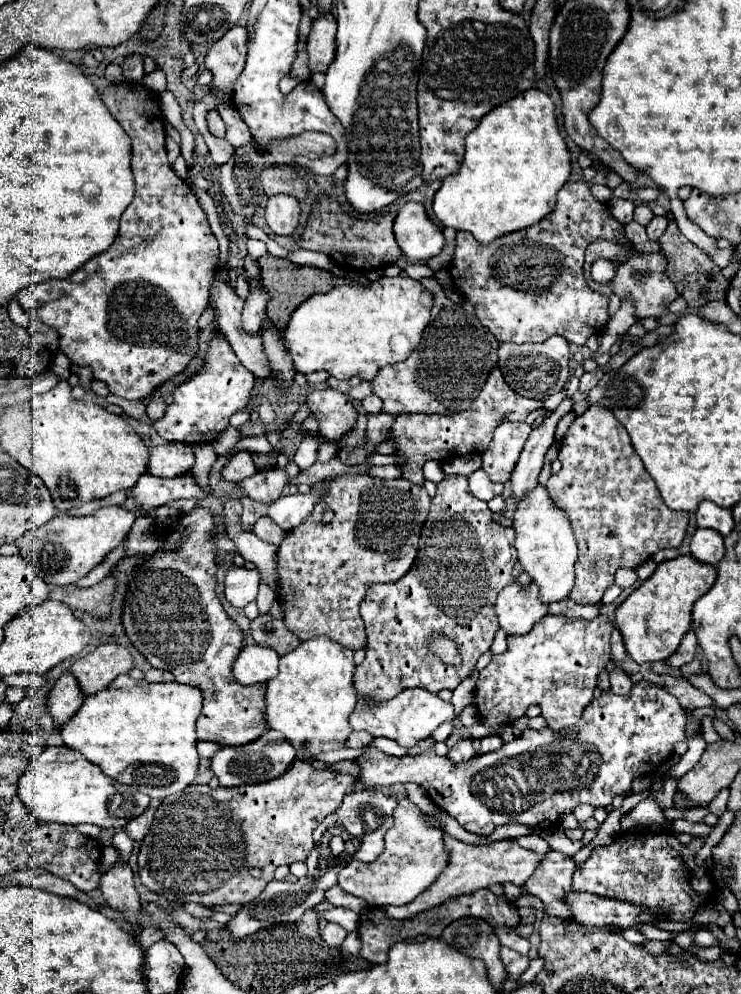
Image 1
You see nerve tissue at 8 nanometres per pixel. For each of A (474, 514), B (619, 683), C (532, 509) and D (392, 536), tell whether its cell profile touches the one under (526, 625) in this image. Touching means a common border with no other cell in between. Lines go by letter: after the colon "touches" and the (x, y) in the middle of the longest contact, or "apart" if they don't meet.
A: touches (495, 602)
B: apart
C: touches (538, 594)
D: apart

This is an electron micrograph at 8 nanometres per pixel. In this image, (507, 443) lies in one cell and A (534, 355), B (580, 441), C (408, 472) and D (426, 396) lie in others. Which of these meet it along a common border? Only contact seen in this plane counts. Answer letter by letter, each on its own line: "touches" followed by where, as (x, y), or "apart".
A: apart
B: apart
C: touches (495, 430)
D: apart

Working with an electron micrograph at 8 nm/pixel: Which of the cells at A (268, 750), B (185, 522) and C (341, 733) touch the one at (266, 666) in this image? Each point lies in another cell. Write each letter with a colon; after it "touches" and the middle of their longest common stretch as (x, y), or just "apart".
A: apart
B: touches (235, 678)
C: touches (278, 671)

